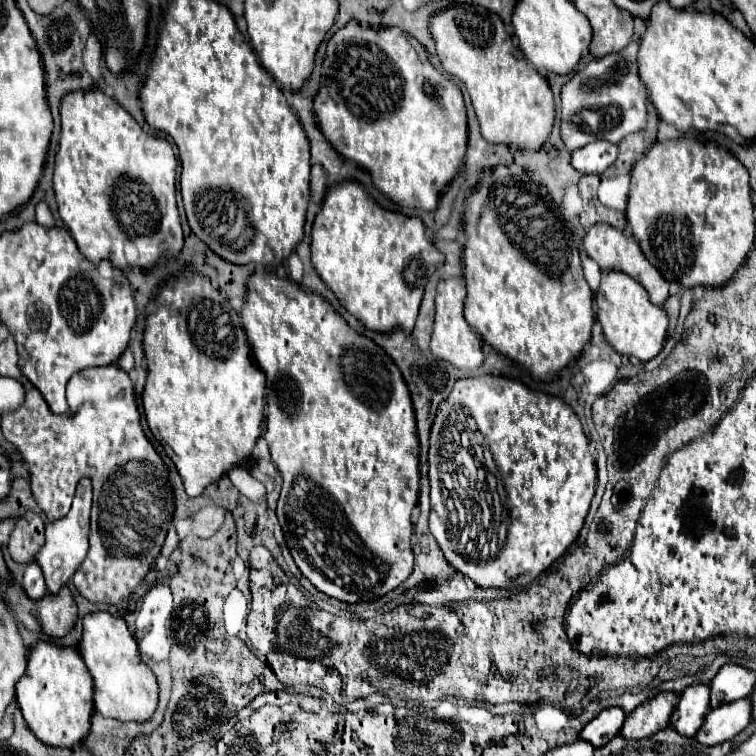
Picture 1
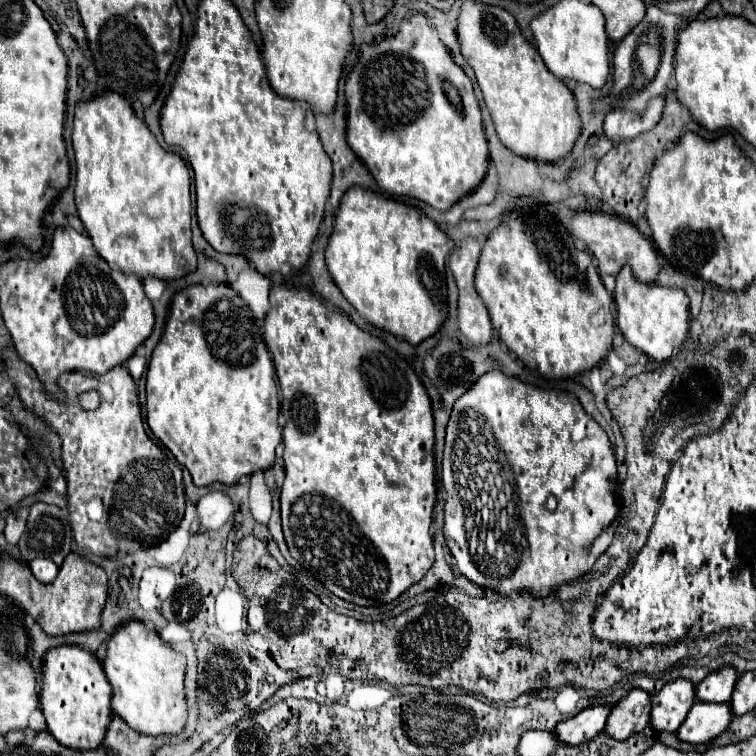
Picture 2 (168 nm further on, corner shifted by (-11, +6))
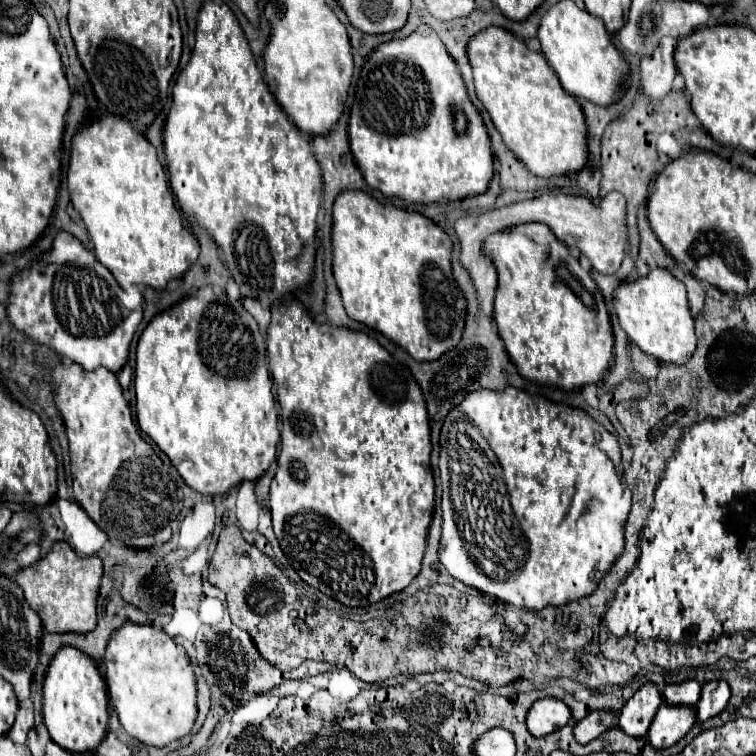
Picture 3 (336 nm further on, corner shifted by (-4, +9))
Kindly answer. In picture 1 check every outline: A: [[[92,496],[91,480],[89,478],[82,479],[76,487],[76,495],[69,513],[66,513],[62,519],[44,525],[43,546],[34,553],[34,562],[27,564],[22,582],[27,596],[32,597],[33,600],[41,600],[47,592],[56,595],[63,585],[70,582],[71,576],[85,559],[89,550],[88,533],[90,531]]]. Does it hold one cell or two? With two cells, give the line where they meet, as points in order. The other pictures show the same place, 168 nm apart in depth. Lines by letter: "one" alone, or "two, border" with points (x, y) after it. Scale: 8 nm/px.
A: two, border (34, 562), (40, 567), (48, 591)

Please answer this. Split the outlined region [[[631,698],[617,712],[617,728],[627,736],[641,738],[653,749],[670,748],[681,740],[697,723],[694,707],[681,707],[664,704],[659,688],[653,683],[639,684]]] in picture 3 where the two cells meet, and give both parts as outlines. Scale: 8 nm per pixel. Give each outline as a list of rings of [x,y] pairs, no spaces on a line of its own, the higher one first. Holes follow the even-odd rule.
[[[653,683],[639,684],[631,698],[617,712],[617,728],[627,736],[644,739],[657,709],[664,705],[659,688]]]
[[[664,704],[659,707],[644,741],[653,749],[670,748],[697,723],[694,707]]]

